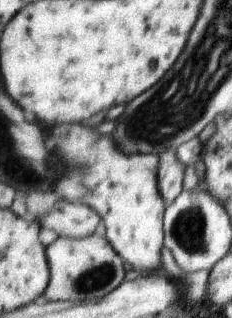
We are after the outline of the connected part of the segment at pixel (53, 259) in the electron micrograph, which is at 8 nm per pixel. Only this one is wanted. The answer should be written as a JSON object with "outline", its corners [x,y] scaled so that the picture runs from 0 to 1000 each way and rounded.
{"outline":[[[461,742],[254,745],[203,780],[203,808],[220,871],[190,940],[216,947],[397,943],[470,928],[539,890],[539,821],[491,786]]]}

